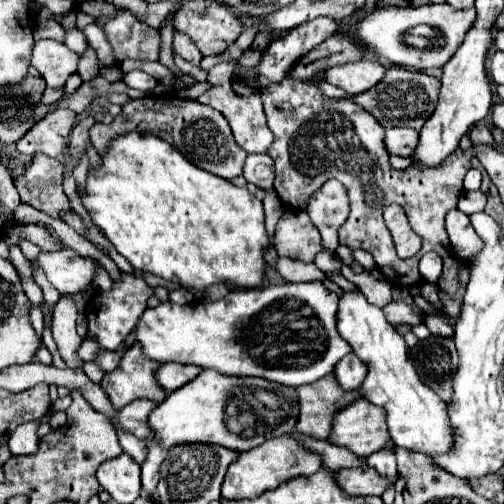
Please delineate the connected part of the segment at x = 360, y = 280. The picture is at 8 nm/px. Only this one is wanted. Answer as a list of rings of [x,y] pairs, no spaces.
[[[345,264],[341,267],[341,275],[353,285],[357,285],[363,293],[367,293],[369,303],[379,307],[385,307],[387,303],[391,303],[391,285],[387,281],[379,281],[367,273],[353,273]]]

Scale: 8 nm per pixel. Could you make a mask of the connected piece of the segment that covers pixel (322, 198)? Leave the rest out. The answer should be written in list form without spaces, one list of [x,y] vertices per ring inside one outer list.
[[[329,179],[325,187],[315,191],[309,199],[307,213],[315,227],[321,231],[323,247],[331,253],[339,247],[337,241],[337,229],[347,221],[349,217],[349,197],[347,189],[337,181]]]

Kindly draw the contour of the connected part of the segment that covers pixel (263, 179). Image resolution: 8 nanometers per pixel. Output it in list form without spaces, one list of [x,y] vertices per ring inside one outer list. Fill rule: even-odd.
[[[267,153],[261,155],[249,155],[245,161],[243,175],[249,183],[257,185],[263,191],[273,191],[273,177],[275,177],[275,167],[273,159]]]

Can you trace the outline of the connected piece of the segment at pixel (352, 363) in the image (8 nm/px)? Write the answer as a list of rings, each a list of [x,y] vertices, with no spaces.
[[[349,353],[337,363],[335,375],[343,389],[359,389],[367,377],[367,365],[357,355]]]

